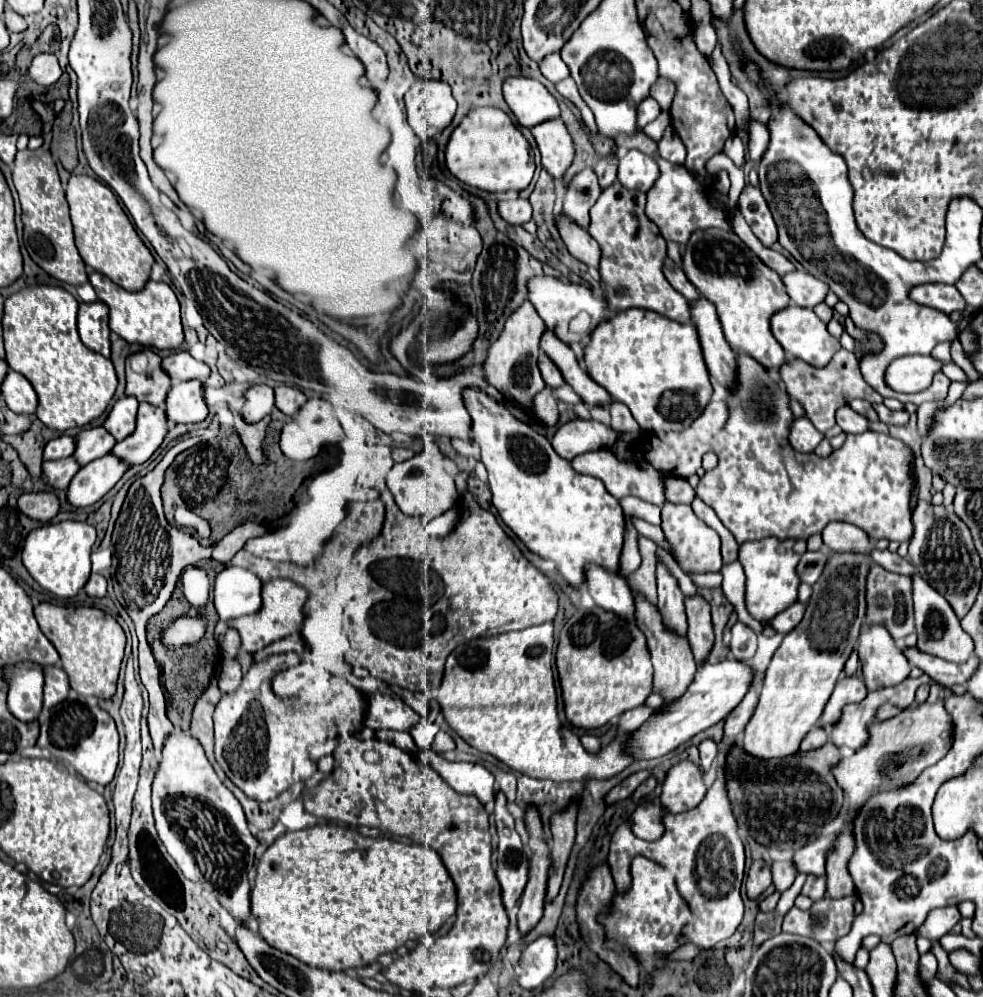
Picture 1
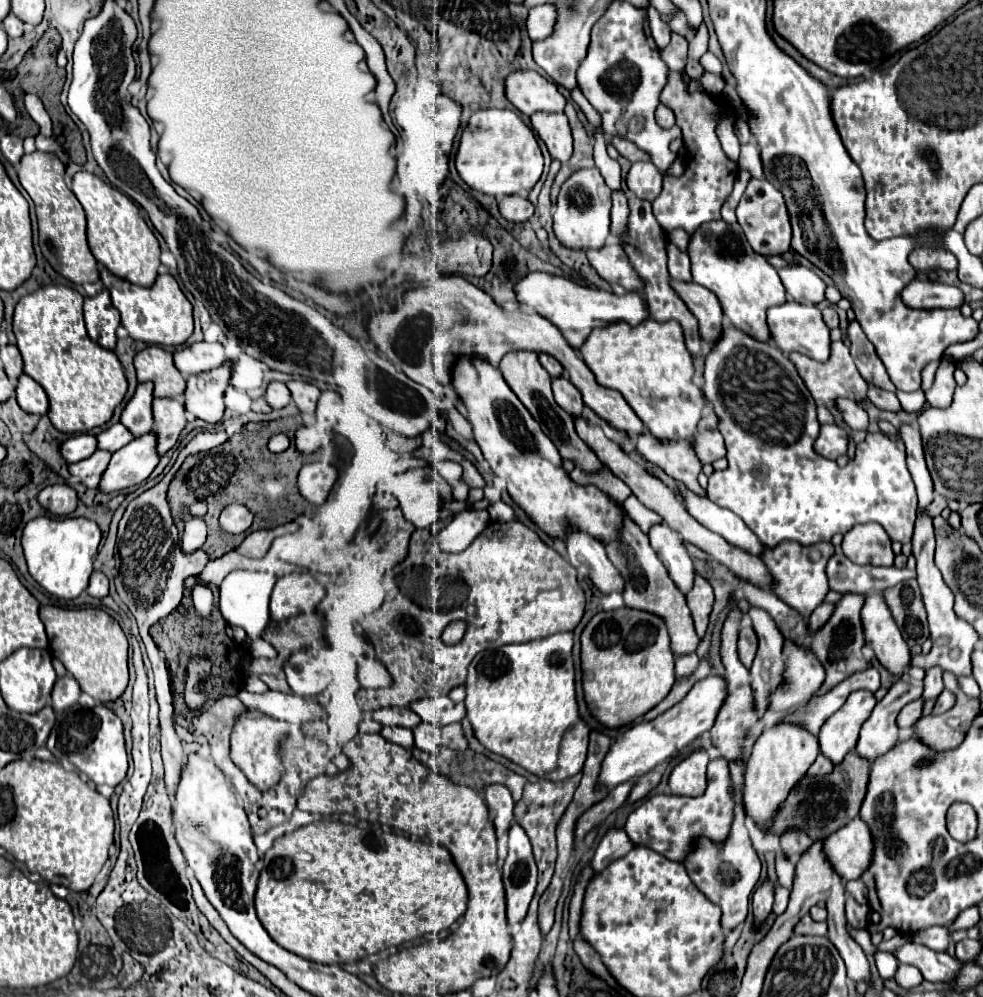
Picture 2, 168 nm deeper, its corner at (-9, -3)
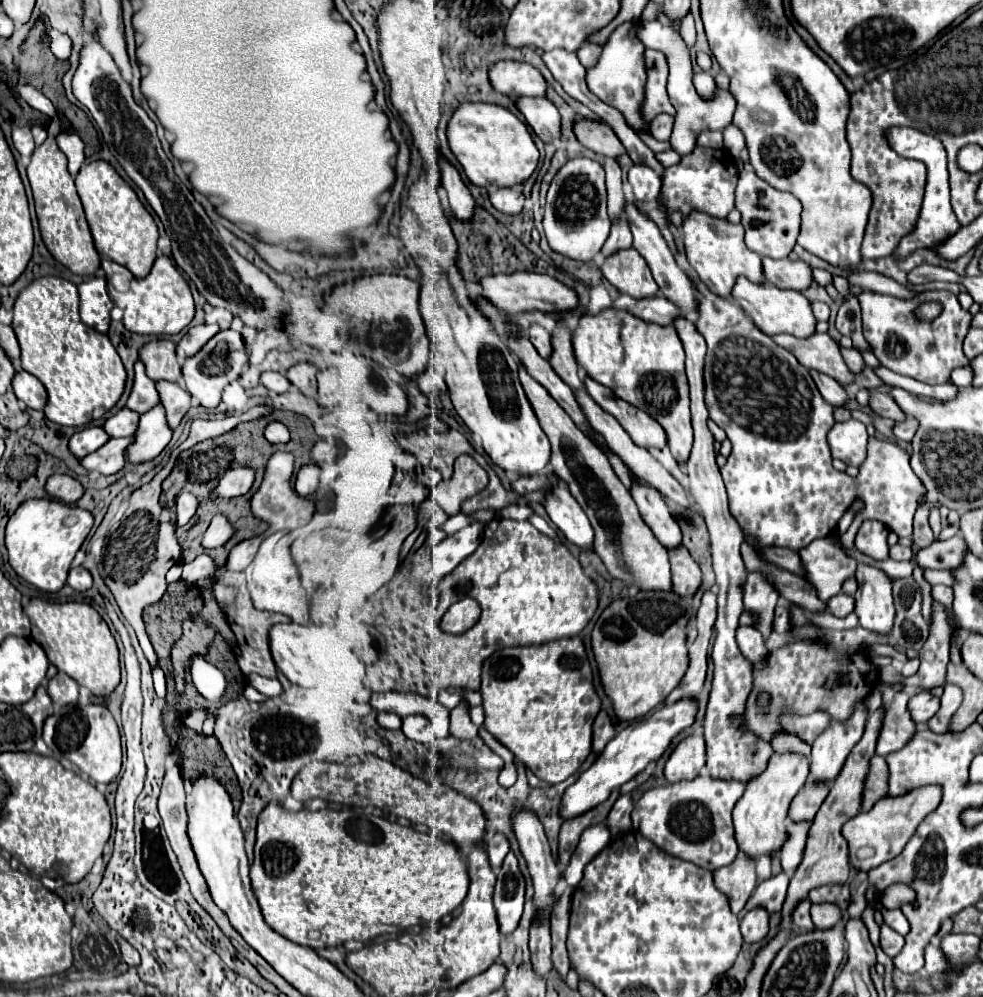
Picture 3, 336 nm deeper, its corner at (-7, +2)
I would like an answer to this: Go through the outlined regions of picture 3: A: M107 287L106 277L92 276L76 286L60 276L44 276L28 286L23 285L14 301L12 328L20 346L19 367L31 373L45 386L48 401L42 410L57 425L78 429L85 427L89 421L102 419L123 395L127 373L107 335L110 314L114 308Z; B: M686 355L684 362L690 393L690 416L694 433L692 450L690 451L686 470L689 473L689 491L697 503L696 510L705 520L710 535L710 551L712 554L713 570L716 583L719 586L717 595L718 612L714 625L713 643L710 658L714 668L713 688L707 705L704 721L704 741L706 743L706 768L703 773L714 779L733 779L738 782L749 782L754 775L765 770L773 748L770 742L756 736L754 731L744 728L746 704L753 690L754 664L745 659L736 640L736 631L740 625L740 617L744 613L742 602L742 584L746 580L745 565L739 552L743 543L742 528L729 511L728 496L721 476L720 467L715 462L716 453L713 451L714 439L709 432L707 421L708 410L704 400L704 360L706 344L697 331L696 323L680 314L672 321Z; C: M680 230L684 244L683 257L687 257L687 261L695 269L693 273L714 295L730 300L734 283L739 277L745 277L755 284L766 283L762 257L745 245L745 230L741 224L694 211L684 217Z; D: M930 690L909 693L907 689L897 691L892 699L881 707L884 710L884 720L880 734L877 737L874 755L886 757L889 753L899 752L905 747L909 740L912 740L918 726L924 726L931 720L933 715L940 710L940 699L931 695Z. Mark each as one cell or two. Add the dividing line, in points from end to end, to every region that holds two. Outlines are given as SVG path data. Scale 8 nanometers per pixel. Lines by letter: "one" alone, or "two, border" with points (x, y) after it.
A: two, border (78, 286), (78, 313), (80, 320), (95, 330), (106, 334)
B: one
C: one
D: two, border (911, 693), (906, 702), (906, 707), (910, 718), (917, 726)

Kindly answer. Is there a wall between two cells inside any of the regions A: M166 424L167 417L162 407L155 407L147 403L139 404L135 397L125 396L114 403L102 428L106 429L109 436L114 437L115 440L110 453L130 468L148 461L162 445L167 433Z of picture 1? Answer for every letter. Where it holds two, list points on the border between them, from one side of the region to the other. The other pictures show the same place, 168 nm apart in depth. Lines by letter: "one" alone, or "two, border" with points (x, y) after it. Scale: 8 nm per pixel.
A: two, border (139, 404), (133, 430), (124, 439), (115, 442)

